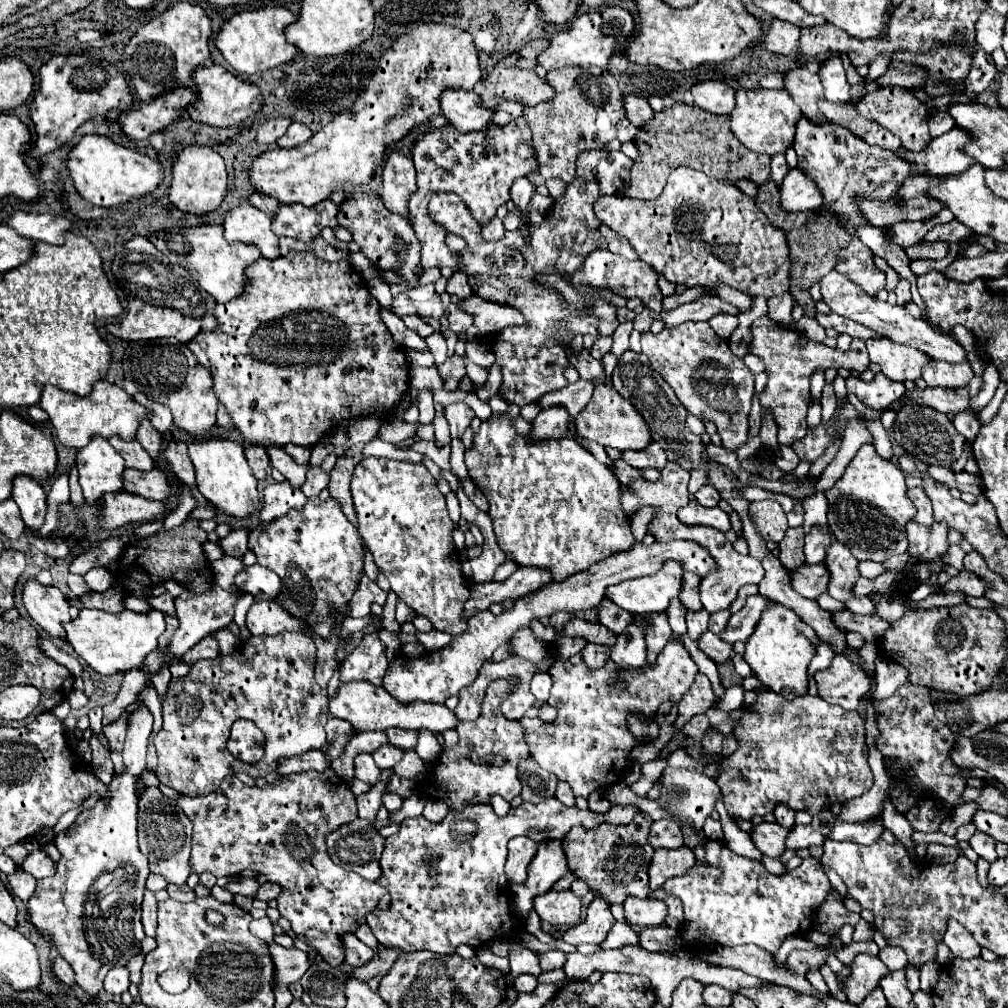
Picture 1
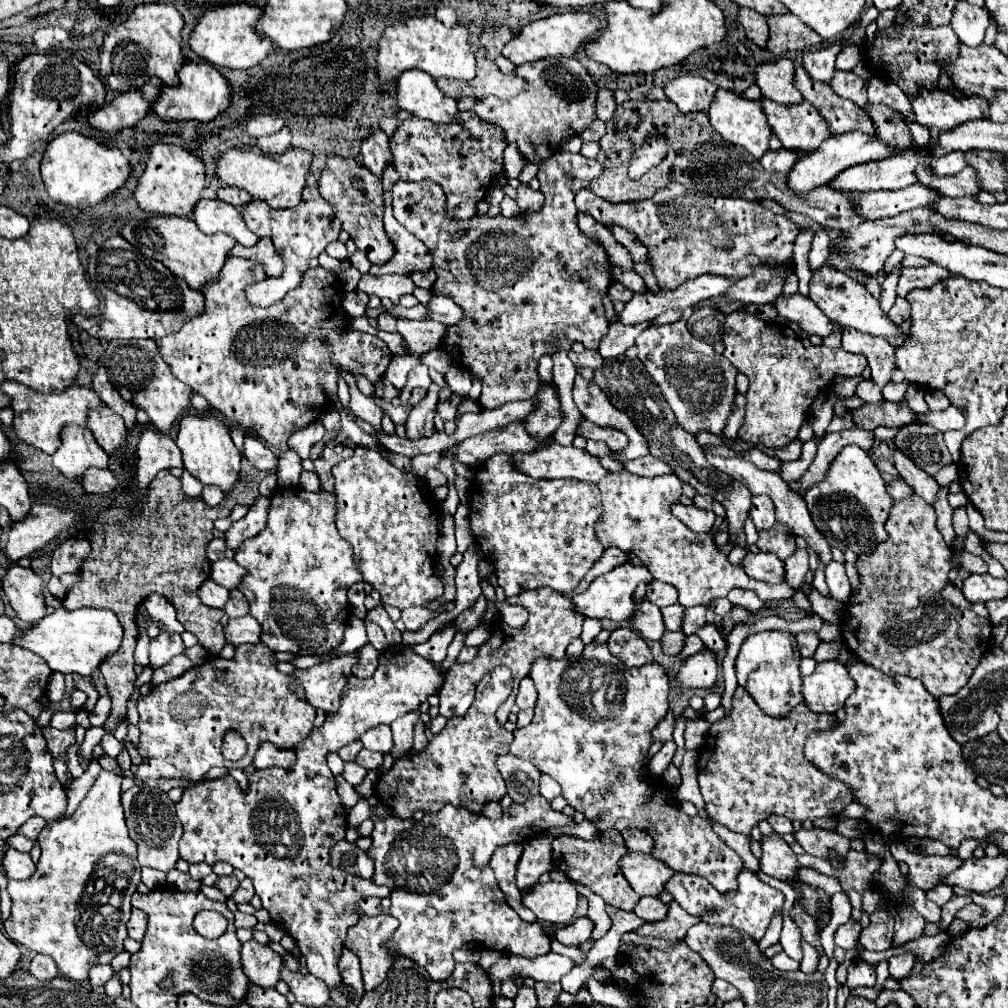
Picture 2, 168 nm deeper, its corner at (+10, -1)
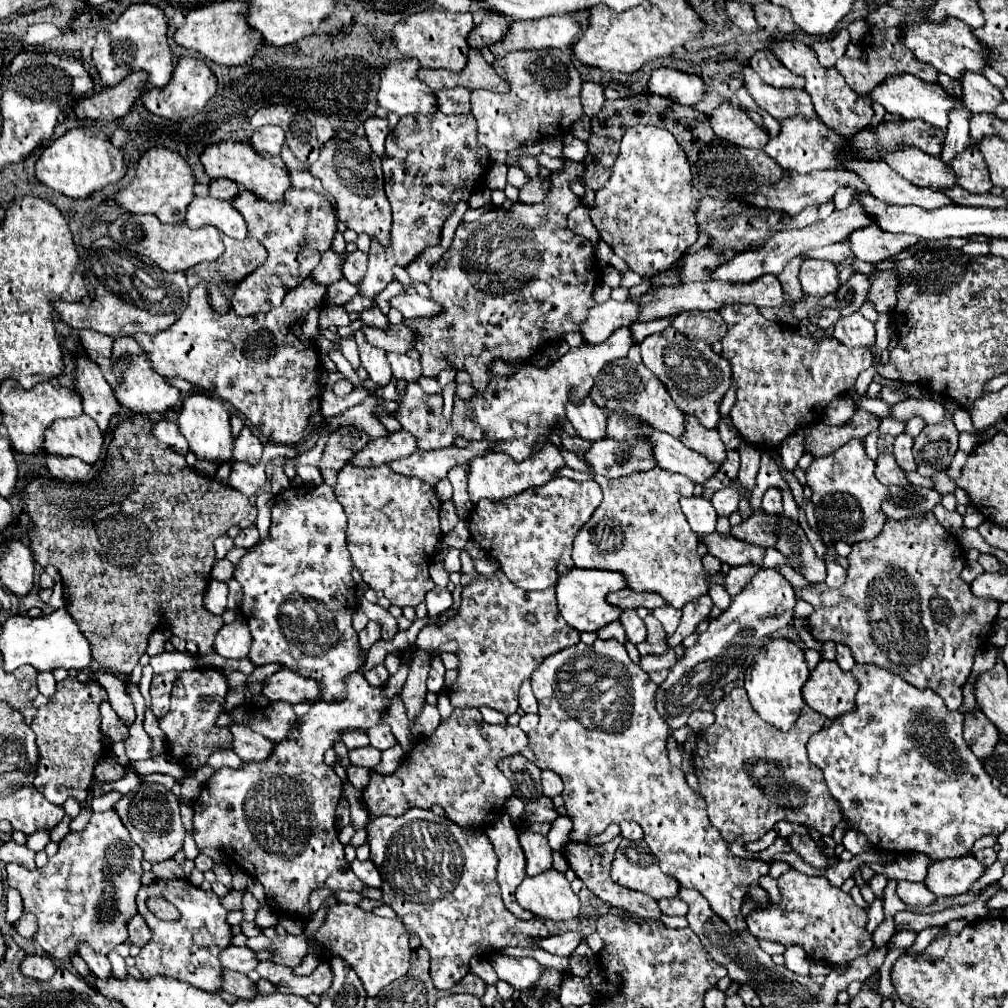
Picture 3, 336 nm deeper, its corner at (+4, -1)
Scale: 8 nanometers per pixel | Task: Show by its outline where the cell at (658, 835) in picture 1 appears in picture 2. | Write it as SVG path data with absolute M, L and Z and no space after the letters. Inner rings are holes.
M626 829L622 833L622 837L626 839L626 845L630 851L636 851L636 853L652 853L652 835L648 835L648 831L644 829Z

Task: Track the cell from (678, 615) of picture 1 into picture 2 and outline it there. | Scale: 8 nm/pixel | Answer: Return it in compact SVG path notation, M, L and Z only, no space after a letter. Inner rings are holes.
M646 599L640 603L640 607L636 609L634 617L634 627L636 631L642 633L644 639L652 639L652 641L660 641L664 635L664 619L662 619L662 611L660 607L656 607L654 603L648 603Z

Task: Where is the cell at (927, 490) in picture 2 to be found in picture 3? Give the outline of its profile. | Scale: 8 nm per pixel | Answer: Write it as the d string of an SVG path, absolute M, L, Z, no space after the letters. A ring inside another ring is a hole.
M902 433L896 437L894 441L894 459L896 463L908 473L908 471L916 471L916 463L914 463L914 457L912 457L912 437Z

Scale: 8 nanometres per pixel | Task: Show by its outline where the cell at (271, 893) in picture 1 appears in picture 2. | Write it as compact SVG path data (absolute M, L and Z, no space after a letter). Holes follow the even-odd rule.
M246 877L244 881L240 881L240 889L232 895L232 899L236 903L250 903L252 897L254 897L254 887L252 887L252 881Z

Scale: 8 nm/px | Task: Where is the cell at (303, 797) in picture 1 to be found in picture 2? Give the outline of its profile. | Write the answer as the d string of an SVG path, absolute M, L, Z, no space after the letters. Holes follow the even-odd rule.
M398 645L388 647L380 655L380 665L376 673L368 679L358 679L350 675L348 687L340 699L340 709L336 713L328 713L322 727L314 727L312 733L304 739L304 743L296 745L298 761L292 769L264 769L256 771L248 777L248 787L242 789L236 779L230 775L202 781L196 785L190 785L184 789L182 799L176 803L176 813L182 821L184 835L180 839L180 857L188 863L206 863L214 865L218 861L230 863L234 869L240 869L246 873L246 877L252 879L256 895L262 899L262 907L270 913L274 923L280 923L288 935L294 937L298 943L306 963L308 971L322 979L328 989L342 989L344 997L354 997L348 987L344 987L344 981L340 981L340 951L344 947L344 939L348 933L348 927L360 919L358 903L366 897L388 897L390 889L384 885L376 885L370 879L360 879L356 875L348 875L336 867L330 865L330 847L344 839L346 833L346 809L340 803L340 797L336 793L336 779L330 773L326 765L326 755L332 751L338 751L340 747L348 745L350 741L356 741L366 729L376 725L390 725L394 719L416 711L430 695L436 695L440 687L444 685L446 671L442 667L436 667L428 663L426 659L420 659L410 647Z

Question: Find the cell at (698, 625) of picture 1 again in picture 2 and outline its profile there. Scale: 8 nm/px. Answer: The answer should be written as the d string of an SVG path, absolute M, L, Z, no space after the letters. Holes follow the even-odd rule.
M680 603L676 605L668 605L662 609L664 615L664 625L668 631L680 631L682 629L682 617L684 617L686 607L680 607Z

